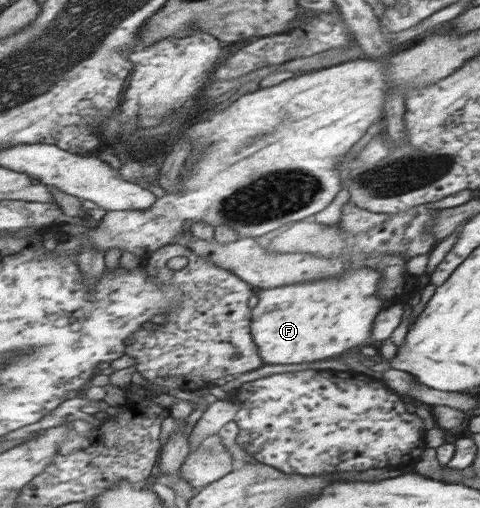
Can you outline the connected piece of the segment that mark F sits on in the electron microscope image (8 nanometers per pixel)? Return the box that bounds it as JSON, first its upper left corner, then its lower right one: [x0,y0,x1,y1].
[252,268,382,364]

